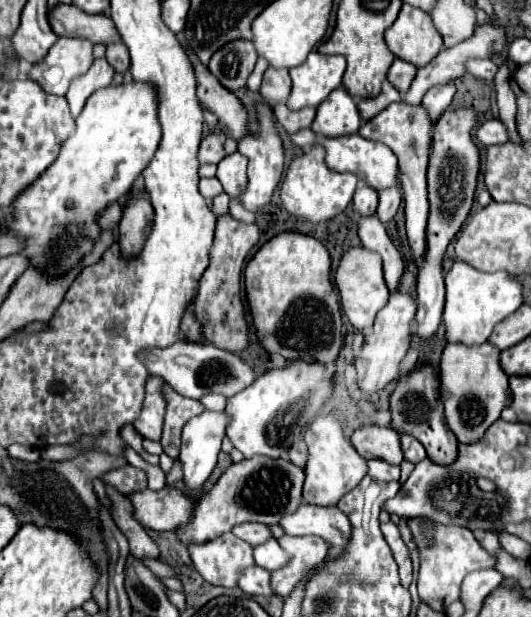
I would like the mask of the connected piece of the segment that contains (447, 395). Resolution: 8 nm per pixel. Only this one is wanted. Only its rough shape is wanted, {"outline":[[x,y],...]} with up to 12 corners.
{"outline":[[449,343],[445,423],[475,443],[511,401],[501,351]]}

